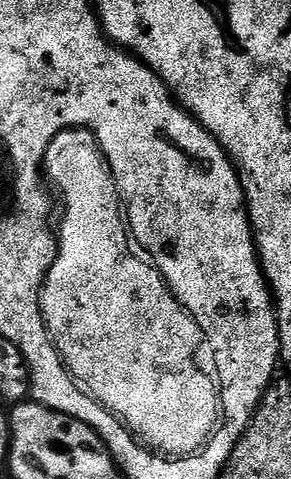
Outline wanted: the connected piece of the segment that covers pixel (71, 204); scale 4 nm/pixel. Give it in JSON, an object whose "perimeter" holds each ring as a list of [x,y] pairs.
{"perimeter":[[[70,129],[60,131],[51,141],[51,145],[45,154],[43,175],[46,180],[53,182],[55,190],[61,194],[61,203],[65,206],[65,216],[61,219],[61,236],[56,236],[57,256],[51,265],[51,269],[45,274],[45,283],[41,286],[41,316],[45,322],[45,332],[48,333],[46,343],[49,343],[49,351],[57,355],[57,367],[65,371],[65,379],[89,399],[89,403],[97,403],[149,459],[161,459],[161,463],[189,463],[189,459],[197,459],[197,455],[205,455],[209,451],[209,443],[225,431],[225,423],[229,423],[229,415],[225,415],[225,383],[221,383],[221,367],[217,367],[217,353],[213,359],[213,371],[205,371],[197,363],[197,347],[199,339],[204,334],[192,319],[189,312],[181,308],[181,303],[173,296],[173,292],[165,283],[160,271],[153,266],[152,262],[135,246],[130,232],[127,230],[126,220],[123,218],[123,208],[120,199],[117,198],[117,186],[113,180],[113,174],[109,168],[109,162],[105,154],[101,152],[101,146],[97,137],[84,129]]]}

